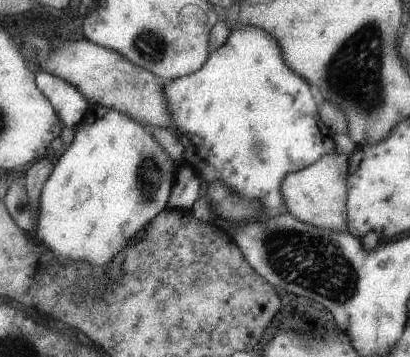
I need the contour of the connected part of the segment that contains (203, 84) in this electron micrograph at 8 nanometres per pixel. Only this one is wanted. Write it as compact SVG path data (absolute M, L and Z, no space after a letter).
M234 26L220 48L209 52L209 59L196 72L164 82L162 92L168 104L172 124L168 130L182 144L180 163L188 164L206 182L224 182L234 194L246 200L258 200L262 212L242 222L216 221L218 228L230 234L232 224L248 224L254 220L270 220L286 214L282 200L282 178L290 172L314 164L322 156L334 154L334 142L327 126L316 116L316 102L310 86L285 63L278 42L264 30L254 26Z

